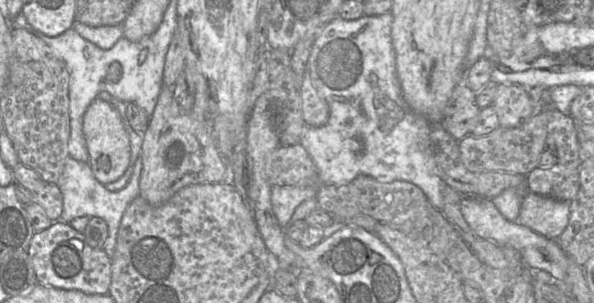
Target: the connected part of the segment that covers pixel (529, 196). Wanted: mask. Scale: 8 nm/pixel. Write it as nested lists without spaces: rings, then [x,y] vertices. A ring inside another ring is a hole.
[[[526,192],[517,222],[540,235],[556,240],[566,228],[570,203]]]

